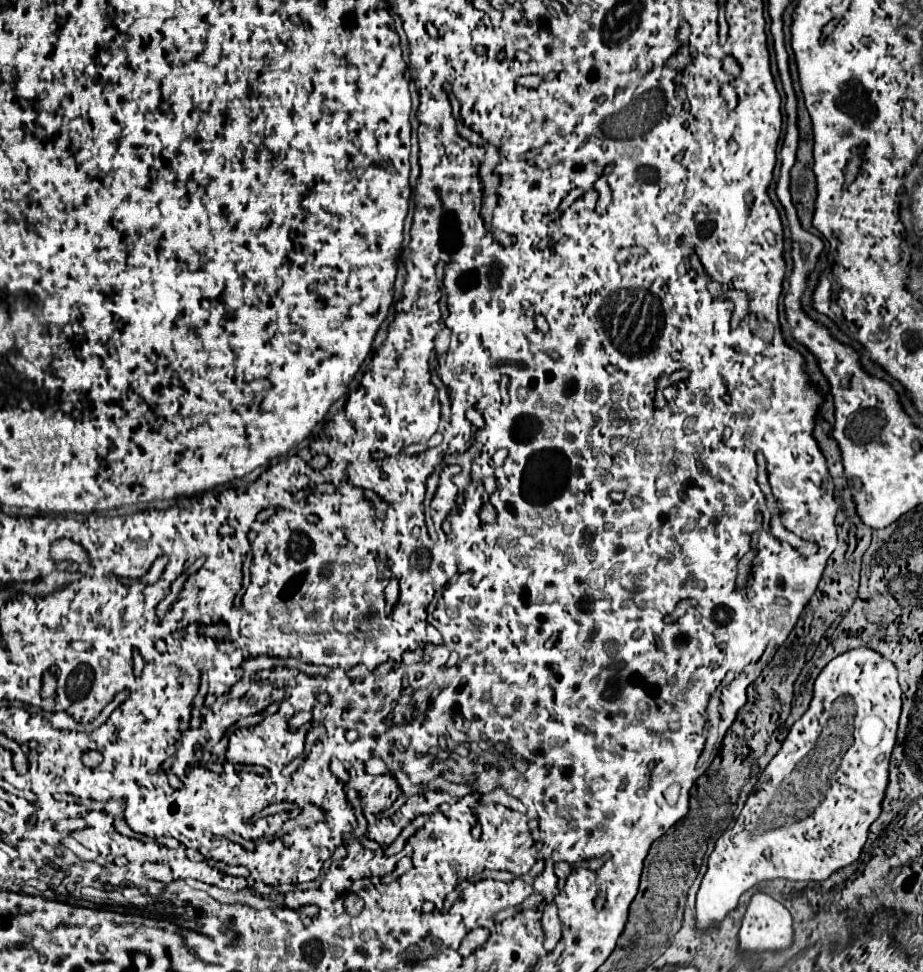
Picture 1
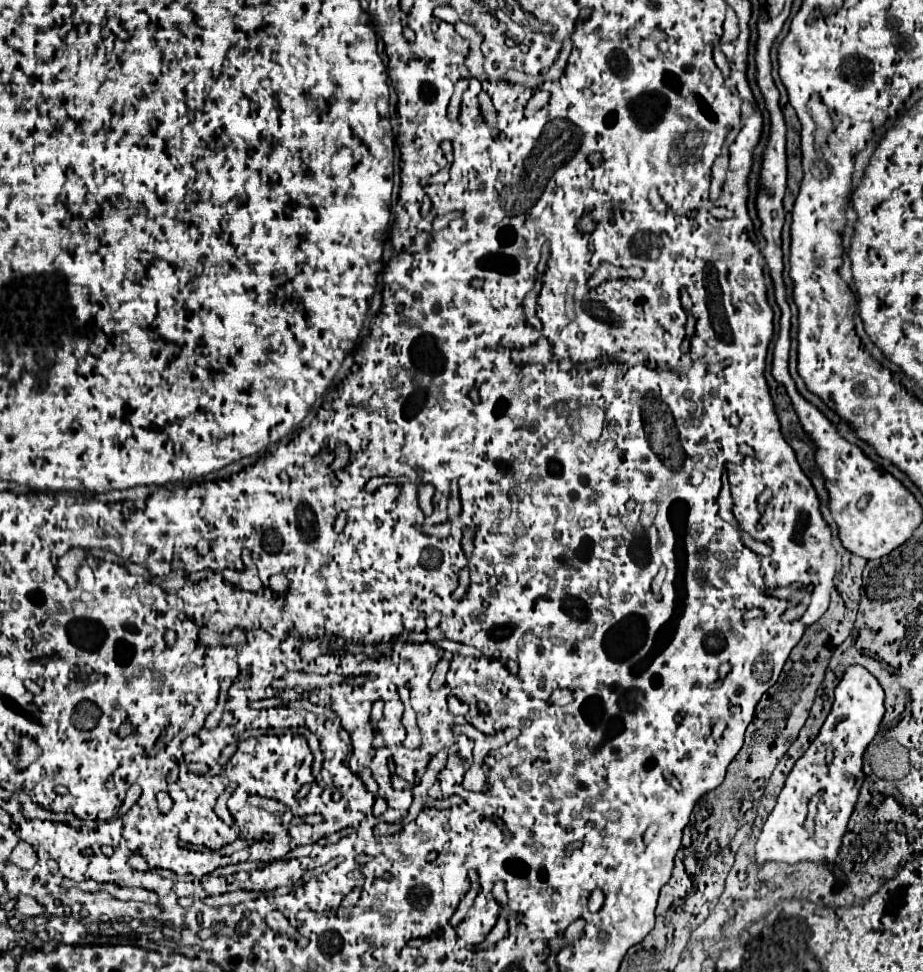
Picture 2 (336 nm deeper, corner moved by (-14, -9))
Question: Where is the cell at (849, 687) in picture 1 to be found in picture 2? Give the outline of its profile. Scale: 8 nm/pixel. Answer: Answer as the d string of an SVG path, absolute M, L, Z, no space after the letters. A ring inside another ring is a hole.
M853 665L845 671L843 679L835 687L835 701L827 721L823 723L819 735L803 757L795 763L787 775L785 787L777 797L777 805L767 817L761 835L755 843L755 863L765 865L769 861L795 865L801 861L813 861L829 865L833 869L835 883L843 887L847 883L847 873L837 865L843 835L847 833L849 817L855 809L865 773L863 757L869 743L879 733L879 725L885 715L885 691L879 681L861 665ZM821 793L817 815L813 819L813 833L807 833L803 821L807 817L809 799Z

